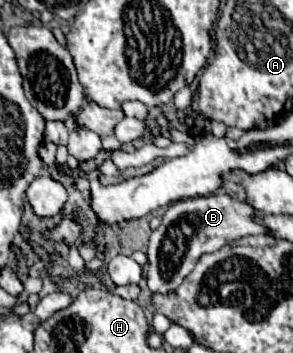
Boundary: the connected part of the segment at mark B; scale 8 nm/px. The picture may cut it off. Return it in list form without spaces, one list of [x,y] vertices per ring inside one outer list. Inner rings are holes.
[[[227,194],[197,196],[173,202],[161,220],[161,226],[153,230],[149,238],[147,286],[153,294],[171,294],[195,268],[201,254],[215,252],[241,236],[265,232],[267,230],[263,226],[257,226],[257,222],[253,222],[253,208],[247,202],[233,200]]]

